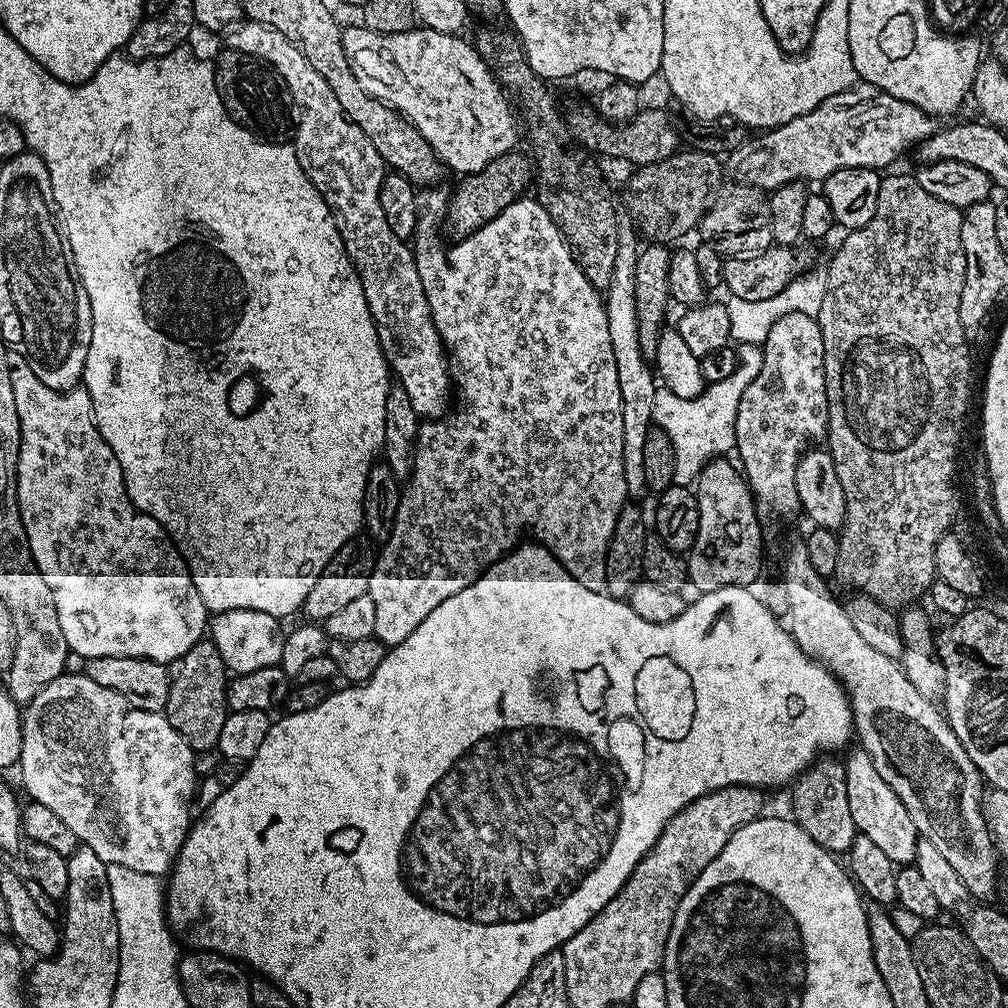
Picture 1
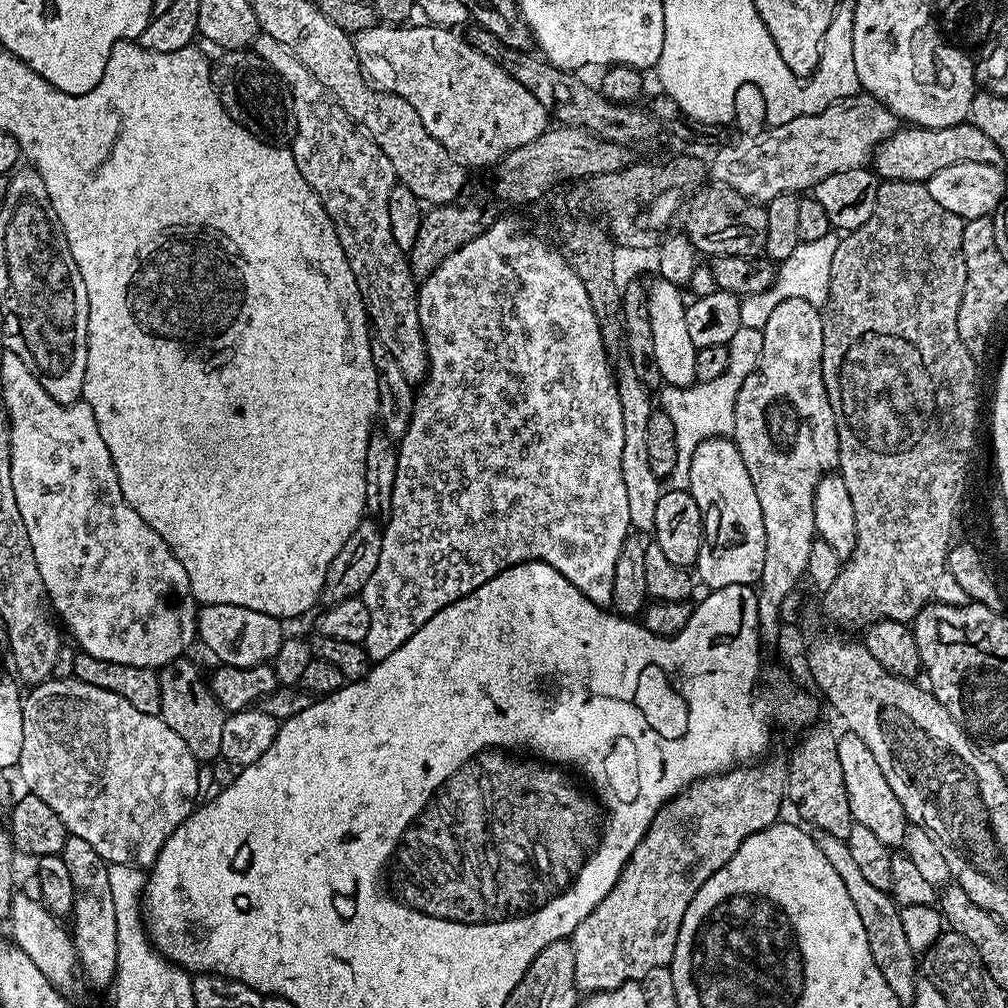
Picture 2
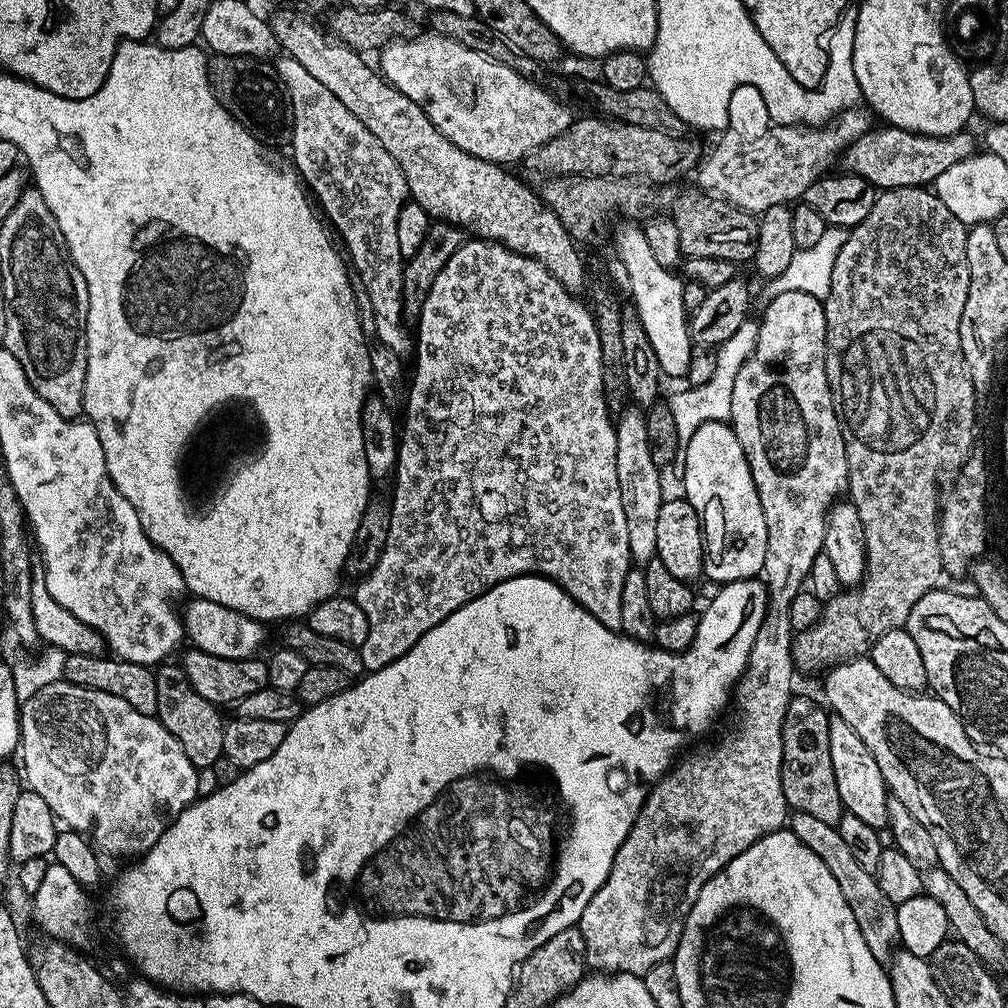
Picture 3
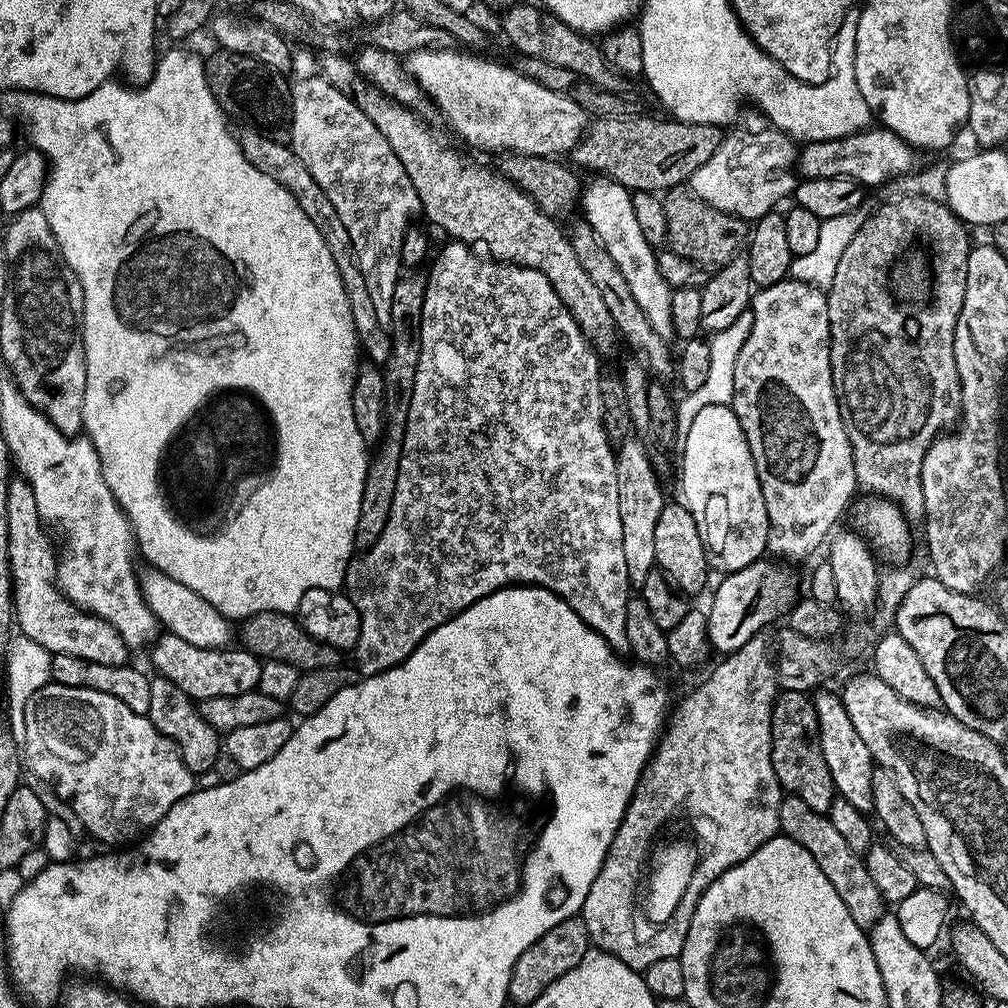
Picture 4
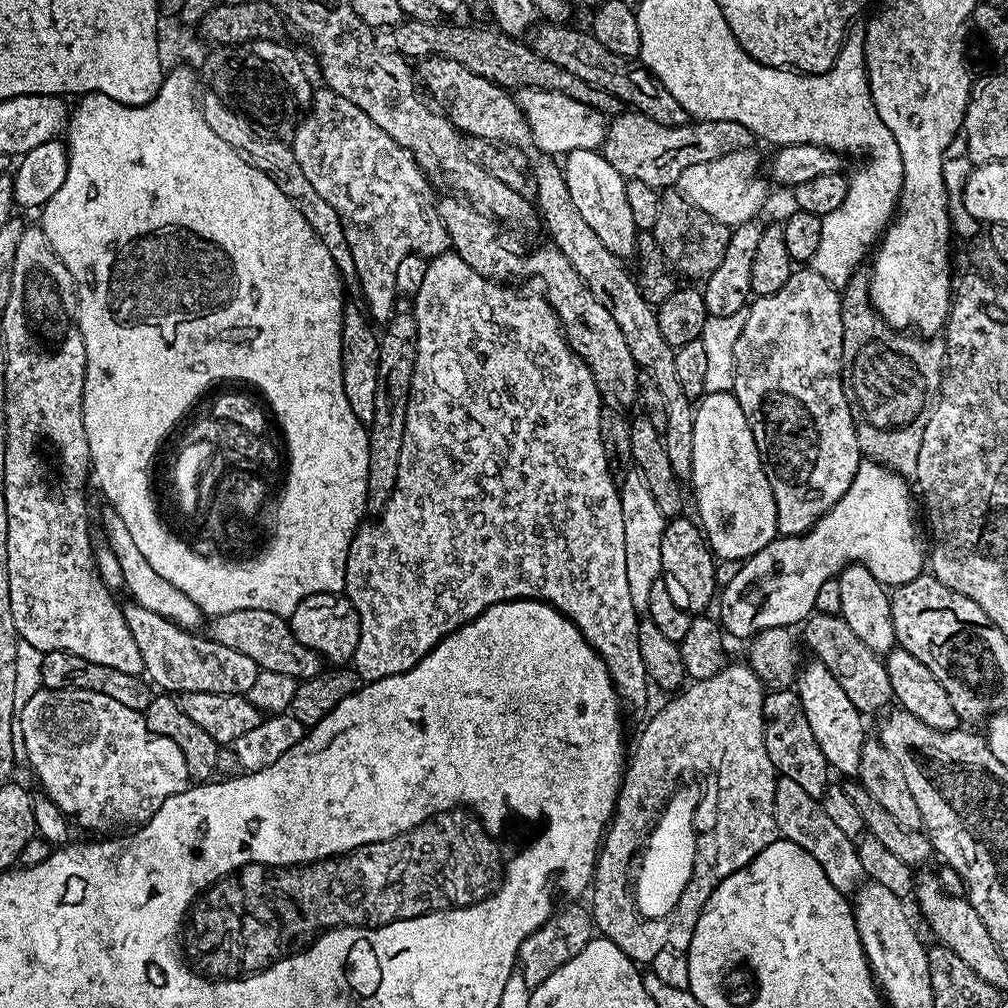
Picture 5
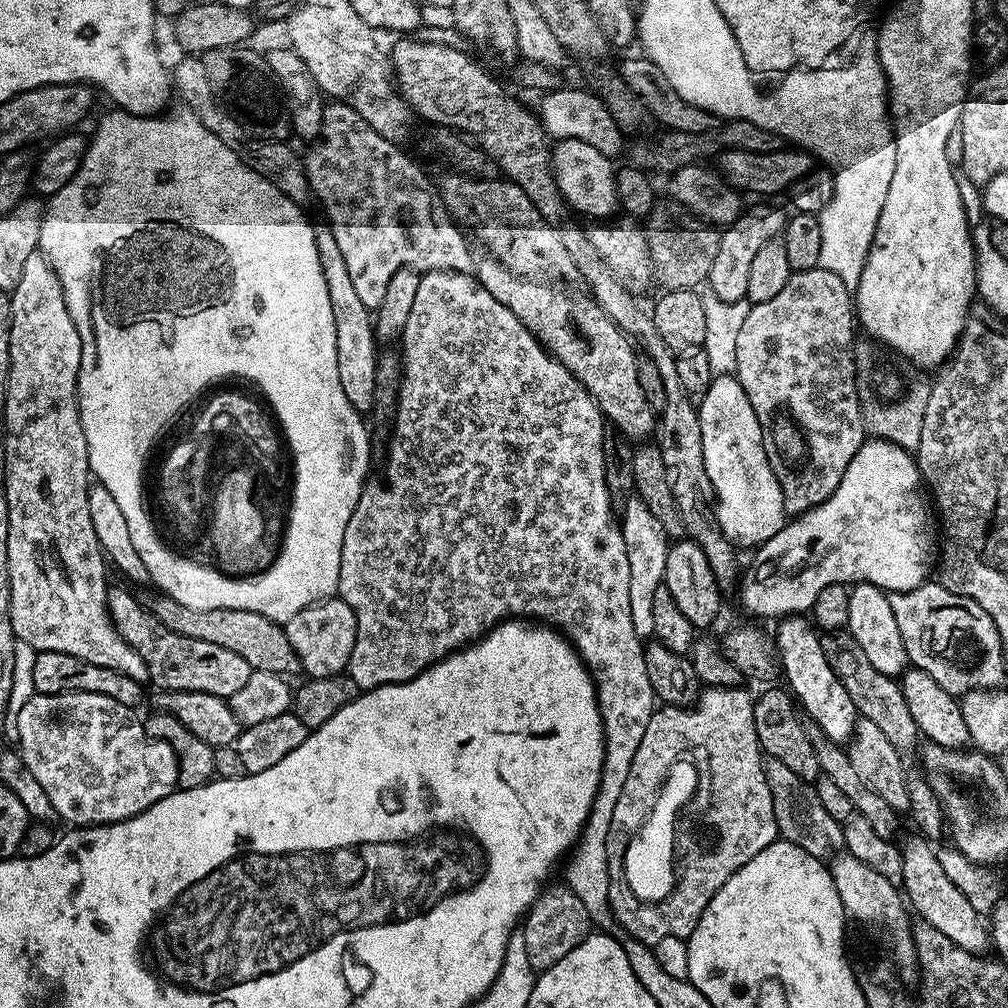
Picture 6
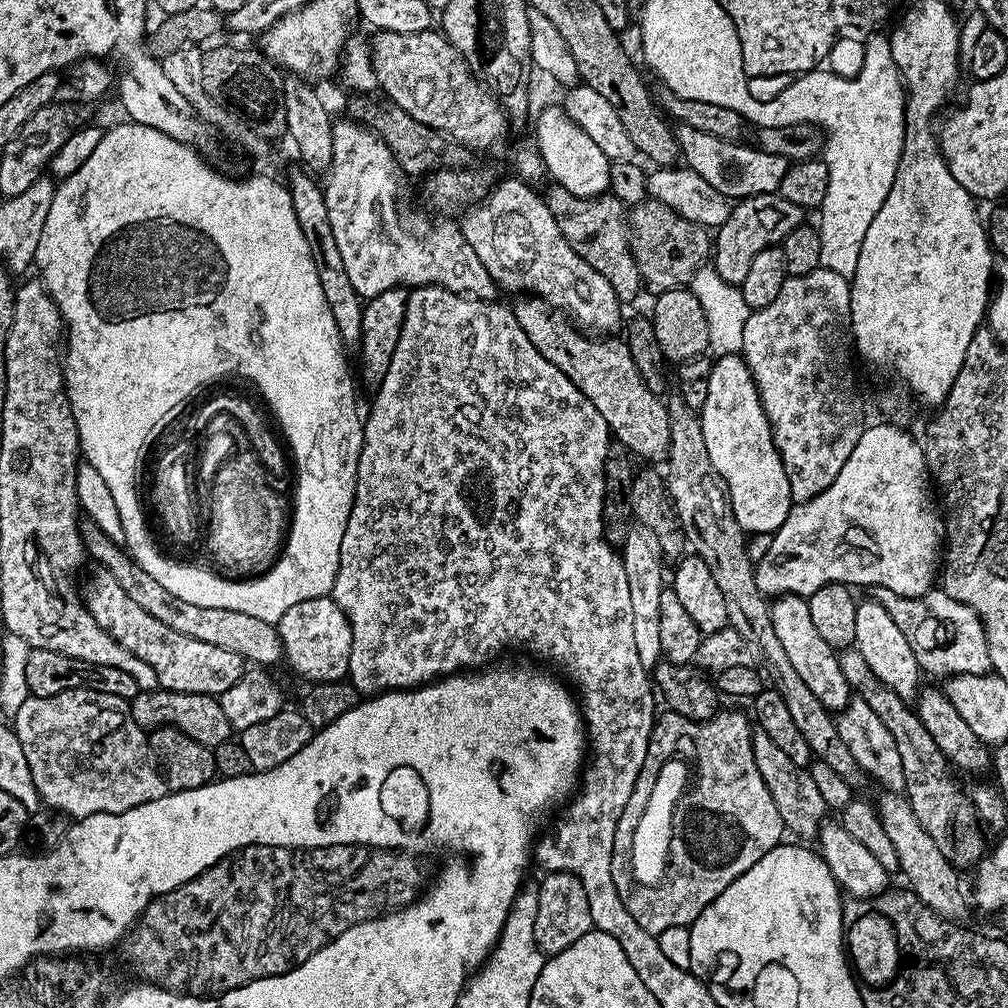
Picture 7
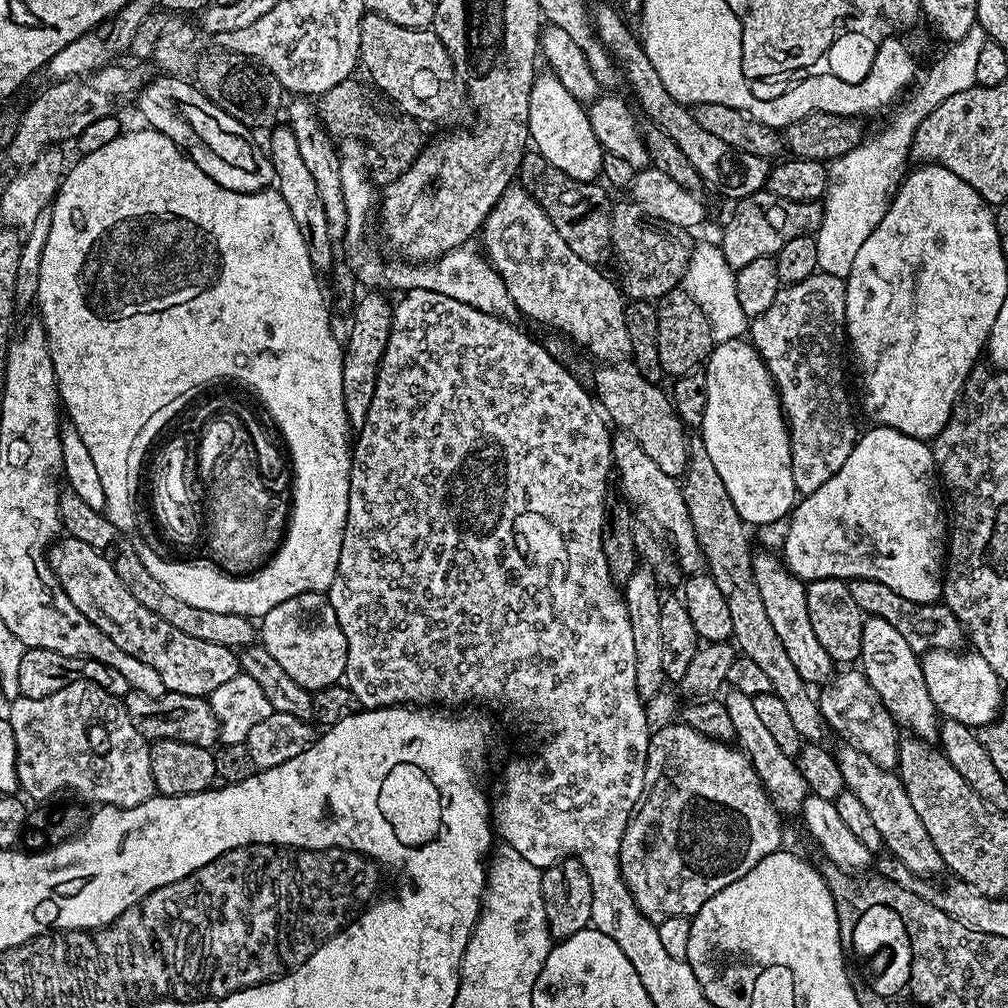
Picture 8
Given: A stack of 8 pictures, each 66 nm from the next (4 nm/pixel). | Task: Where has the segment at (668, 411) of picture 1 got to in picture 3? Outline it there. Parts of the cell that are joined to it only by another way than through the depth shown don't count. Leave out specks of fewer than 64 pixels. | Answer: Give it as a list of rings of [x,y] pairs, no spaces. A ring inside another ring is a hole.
[[[755,319],[744,320],[742,326],[738,326],[738,330],[734,330],[734,334],[730,334],[730,338],[726,338],[726,342],[722,342],[716,348],[718,366],[714,366],[714,375],[711,376],[710,382],[702,382],[702,386],[697,388],[685,387],[685,392],[671,398],[670,405],[681,442],[687,442],[694,430],[698,430],[698,426],[702,426],[708,420],[731,421],[730,398],[734,398],[734,378],[738,378],[738,370],[742,370],[749,354],[754,350],[758,342],[759,329],[759,323]]]

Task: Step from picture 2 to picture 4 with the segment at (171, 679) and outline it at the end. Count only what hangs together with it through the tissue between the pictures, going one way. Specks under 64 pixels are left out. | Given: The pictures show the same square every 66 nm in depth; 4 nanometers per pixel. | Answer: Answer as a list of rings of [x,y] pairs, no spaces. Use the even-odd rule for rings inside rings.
[[[153,675],[151,681],[148,719],[163,736],[176,743],[182,754],[182,762],[186,762],[186,766],[193,774],[211,773],[216,767],[216,759],[222,754],[221,733],[216,732],[214,726],[206,722],[206,718],[202,718],[197,701],[178,690],[178,686],[170,682],[170,678]]]

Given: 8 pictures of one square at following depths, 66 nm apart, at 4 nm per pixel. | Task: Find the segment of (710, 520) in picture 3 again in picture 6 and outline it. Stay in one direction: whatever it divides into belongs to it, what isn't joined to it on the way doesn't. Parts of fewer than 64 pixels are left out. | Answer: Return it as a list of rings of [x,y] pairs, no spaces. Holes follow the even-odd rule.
[[[735,375],[716,376],[706,398],[698,405],[702,426],[702,458],[714,493],[714,515],[720,533],[737,549],[755,549],[786,523],[784,499],[770,470],[762,426]]]

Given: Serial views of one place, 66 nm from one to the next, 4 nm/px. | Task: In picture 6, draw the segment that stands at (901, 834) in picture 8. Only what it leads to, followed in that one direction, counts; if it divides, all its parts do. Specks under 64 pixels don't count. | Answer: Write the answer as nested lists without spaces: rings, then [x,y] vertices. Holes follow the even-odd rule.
[[[920,834],[909,838],[902,848],[902,885],[905,897],[911,906],[925,919],[929,927],[945,934],[952,944],[967,952],[983,953],[990,944],[990,932],[987,925],[981,923],[982,916],[971,905],[968,898],[958,890],[938,862],[936,848],[931,841]]]

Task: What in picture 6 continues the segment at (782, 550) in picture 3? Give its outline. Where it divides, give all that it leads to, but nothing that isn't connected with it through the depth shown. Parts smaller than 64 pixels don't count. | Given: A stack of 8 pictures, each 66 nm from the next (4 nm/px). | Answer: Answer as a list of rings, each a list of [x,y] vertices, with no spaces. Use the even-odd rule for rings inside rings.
[[[822,267],[793,272],[792,277],[782,286],[781,292],[775,298],[769,298],[767,302],[752,304],[746,314],[746,322],[742,322],[742,331],[738,333],[738,354],[736,355],[736,381],[746,390],[746,398],[750,398],[750,406],[754,406],[754,414],[762,426],[764,435],[764,449],[766,458],[770,462],[770,470],[774,470],[774,478],[778,478],[778,486],[782,490],[784,499],[784,511],[789,517],[795,518],[808,512],[814,506],[826,502],[830,494],[842,482],[842,474],[846,474],[846,466],[858,454],[858,450],[864,444],[866,433],[864,431],[864,419],[860,413],[860,399],[856,393],[856,361],[854,359],[854,335],[852,336],[852,324],[854,328],[854,296],[848,287],[838,278],[838,274],[830,274],[830,270]],[[711,686],[705,687],[701,691],[700,699],[696,701],[694,706],[660,706],[653,711],[650,718],[650,726],[646,726],[646,734],[642,734],[642,746],[638,746],[638,754],[634,754],[634,762],[630,766],[630,775],[626,778],[626,786],[622,790],[622,798],[618,798],[618,806],[616,807],[616,819],[612,821],[610,826],[610,834],[606,838],[606,854],[608,855],[608,877],[613,882],[619,881],[624,875],[624,855],[627,847],[630,846],[631,840],[634,838],[636,832],[641,831],[647,822],[647,816],[651,812],[651,808],[655,804],[655,800],[659,796],[659,791],[662,790],[664,779],[667,772],[671,768],[671,764],[678,759],[678,754],[692,754],[688,752],[696,752],[696,756],[691,757],[694,767],[699,770],[708,768],[708,776],[700,774],[697,778],[697,792],[685,807],[679,816],[679,825],[677,827],[678,835],[678,875],[676,877],[676,884],[673,890],[660,903],[637,903],[636,909],[632,912],[632,920],[636,927],[641,928],[642,931],[648,932],[647,939],[655,942],[673,936],[674,938],[682,938],[687,940],[690,934],[694,934],[694,926],[698,926],[698,918],[702,918],[702,914],[706,910],[706,906],[710,906],[710,898],[714,898],[714,894],[718,894],[718,890],[722,890],[722,886],[728,881],[734,873],[742,870],[742,866],[746,866],[746,862],[750,862],[750,858],[754,858],[754,854],[758,854],[762,850],[766,850],[766,846],[770,846],[779,837],[780,831],[776,825],[774,818],[774,802],[770,798],[770,786],[766,782],[766,774],[764,773],[764,765],[766,757],[760,750],[760,743],[758,742],[758,734],[754,730],[754,700],[750,695],[747,696],[743,692],[743,687],[737,686],[734,688],[714,688]]]

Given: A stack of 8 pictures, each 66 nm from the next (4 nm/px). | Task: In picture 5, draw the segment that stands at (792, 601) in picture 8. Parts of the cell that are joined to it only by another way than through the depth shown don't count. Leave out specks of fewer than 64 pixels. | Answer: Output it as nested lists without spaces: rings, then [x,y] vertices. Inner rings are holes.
[[[815,658],[809,659],[799,669],[794,691],[802,702],[802,710],[806,714],[806,722],[810,722],[810,730],[814,738],[818,738],[818,746],[822,746],[822,754],[826,758],[829,769],[833,773],[841,772],[841,777],[852,778],[859,773],[862,746],[866,739],[864,733],[865,717],[855,708],[853,702],[846,698],[846,693],[838,684],[830,670]]]

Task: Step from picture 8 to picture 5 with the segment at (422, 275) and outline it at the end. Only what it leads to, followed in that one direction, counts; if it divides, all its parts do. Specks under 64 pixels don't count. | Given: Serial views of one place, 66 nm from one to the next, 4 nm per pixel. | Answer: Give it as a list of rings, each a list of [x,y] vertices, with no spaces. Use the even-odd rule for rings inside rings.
[[[320,86],[315,89],[312,102],[304,113],[290,142],[294,158],[298,158],[298,166],[302,166],[302,174],[306,174],[314,190],[318,190],[318,194],[338,210],[350,254],[354,256],[354,266],[358,270],[359,295],[364,296],[367,315],[375,318],[380,312],[380,304],[386,303],[396,292],[398,262],[402,262],[406,254],[417,252],[419,256],[431,258],[440,256],[449,247],[448,231],[436,209],[437,199],[432,198],[430,182],[414,157],[398,146],[390,134],[378,130],[378,126],[374,126],[374,122],[370,122],[354,102],[346,102],[346,98],[334,94],[327,86]]]

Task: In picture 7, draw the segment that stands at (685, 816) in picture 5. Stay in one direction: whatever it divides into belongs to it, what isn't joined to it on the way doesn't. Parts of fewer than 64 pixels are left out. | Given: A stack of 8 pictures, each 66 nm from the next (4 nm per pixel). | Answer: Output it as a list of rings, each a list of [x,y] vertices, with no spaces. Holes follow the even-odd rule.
[[[672,756],[665,759],[659,768],[658,778],[655,779],[650,802],[646,804],[642,818],[638,820],[638,827],[634,830],[634,838],[628,849],[630,855],[630,874],[640,884],[652,887],[659,884],[664,878],[668,867],[670,838],[672,837],[673,812],[676,809],[678,798],[684,796],[690,783],[690,768],[682,758]]]

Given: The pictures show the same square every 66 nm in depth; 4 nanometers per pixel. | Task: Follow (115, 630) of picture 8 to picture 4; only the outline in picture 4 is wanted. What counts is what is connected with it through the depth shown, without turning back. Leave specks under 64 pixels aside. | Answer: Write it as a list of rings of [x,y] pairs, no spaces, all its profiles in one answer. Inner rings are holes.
[[[160,634],[151,645],[155,675],[170,678],[178,690],[194,701],[209,700],[219,696],[237,696],[255,692],[260,687],[260,657],[240,646],[223,648],[199,648],[177,636]]]

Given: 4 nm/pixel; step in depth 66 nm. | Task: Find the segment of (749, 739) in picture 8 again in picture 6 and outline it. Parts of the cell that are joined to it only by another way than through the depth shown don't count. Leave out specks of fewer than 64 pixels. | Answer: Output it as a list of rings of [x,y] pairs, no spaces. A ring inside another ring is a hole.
[[[774,759],[765,763],[764,773],[770,786],[770,798],[774,802],[774,818],[780,831],[779,839],[789,840],[794,846],[802,846],[806,854],[814,854],[814,858],[823,861],[827,861],[833,853],[844,848],[844,829],[841,821],[826,814],[822,798],[818,798],[816,793],[815,783],[798,778],[794,770]]]

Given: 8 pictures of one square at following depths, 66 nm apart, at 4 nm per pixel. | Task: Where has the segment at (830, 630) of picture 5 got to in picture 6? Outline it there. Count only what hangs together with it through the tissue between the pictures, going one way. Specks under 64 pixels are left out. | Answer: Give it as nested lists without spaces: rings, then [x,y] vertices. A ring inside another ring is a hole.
[[[847,631],[823,633],[820,642],[823,653],[826,654],[826,660],[830,662],[834,674],[846,688],[857,713],[863,719],[874,722],[901,754],[908,753],[907,751],[915,746],[916,740],[921,739],[921,734],[916,728],[914,718],[910,718],[910,710],[899,681],[875,669],[866,655],[866,650],[854,641]]]

